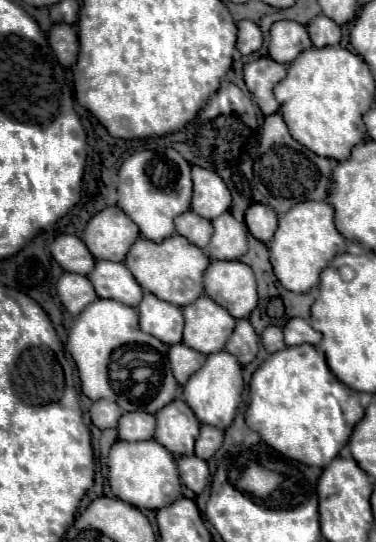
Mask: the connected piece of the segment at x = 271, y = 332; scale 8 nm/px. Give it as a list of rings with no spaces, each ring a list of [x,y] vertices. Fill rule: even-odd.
[[[276,325],[266,327],[264,333],[262,333],[262,343],[264,343],[264,349],[268,353],[276,353],[276,351],[284,349],[286,343],[284,343],[284,337],[282,337],[282,329],[276,327]]]

